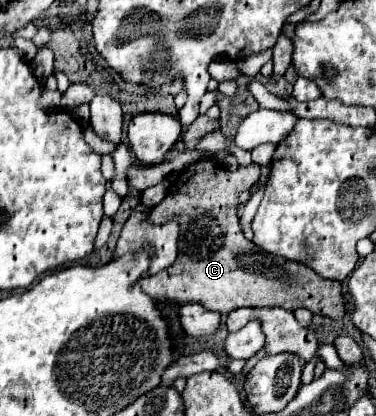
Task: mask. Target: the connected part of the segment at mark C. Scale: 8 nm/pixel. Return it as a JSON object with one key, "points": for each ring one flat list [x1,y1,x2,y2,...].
{"points":[[250,164,246,168,238,168,236,170,236,178,232,172,224,172,218,166,188,166,182,174,180,180,170,188,168,196,152,208,150,220,162,222,162,220,172,220,174,216,180,218,180,242,178,242,178,258,176,262,166,268,162,274,154,274,154,276,146,276,138,282,138,286,152,296,154,300,174,300,178,304,186,304,186,302,198,302,204,304,208,310,218,312,218,314,228,314,236,308,242,306,264,306,264,308,286,308,290,312,294,312,296,308,306,308,312,314,320,314,320,316,328,316,334,320,340,320,346,312,346,304,344,304,344,296,342,296,342,286,340,282,332,282,332,280,324,280,320,278,314,270,310,270,304,264,298,262,290,262,278,256,272,256,264,250,260,250,258,246,252,246,250,240,244,238,242,230,240,230,240,222,238,222,238,194,246,188,252,188,260,178,260,166,258,164]]}

